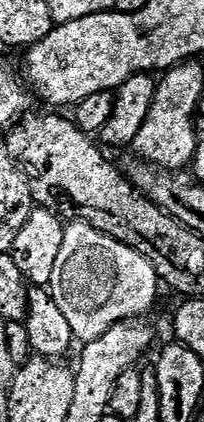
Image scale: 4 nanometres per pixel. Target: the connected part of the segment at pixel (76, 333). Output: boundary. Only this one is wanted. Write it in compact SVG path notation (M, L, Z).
M71 221L64 232L64 245L56 256L48 291L64 312L73 337L85 344L104 336L118 322L141 319L158 298L160 279L156 268L128 244L92 228L87 222Z

